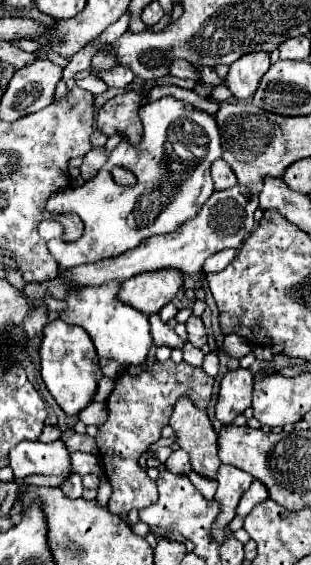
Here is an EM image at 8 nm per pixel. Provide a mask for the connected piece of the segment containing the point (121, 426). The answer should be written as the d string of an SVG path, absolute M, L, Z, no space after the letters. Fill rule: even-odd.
M171 360L155 362L155 366L139 376L123 374L115 380L115 390L107 398L109 418L99 426L99 434L95 436L103 472L113 486L113 494L107 504L113 514L127 516L133 508L141 510L157 502L157 484L147 476L145 468L139 464L139 458L153 442L161 438L161 430L169 424L173 404L179 396L191 396L197 408L207 408L211 388L213 378L209 378L201 368L193 368L187 362L175 364Z

